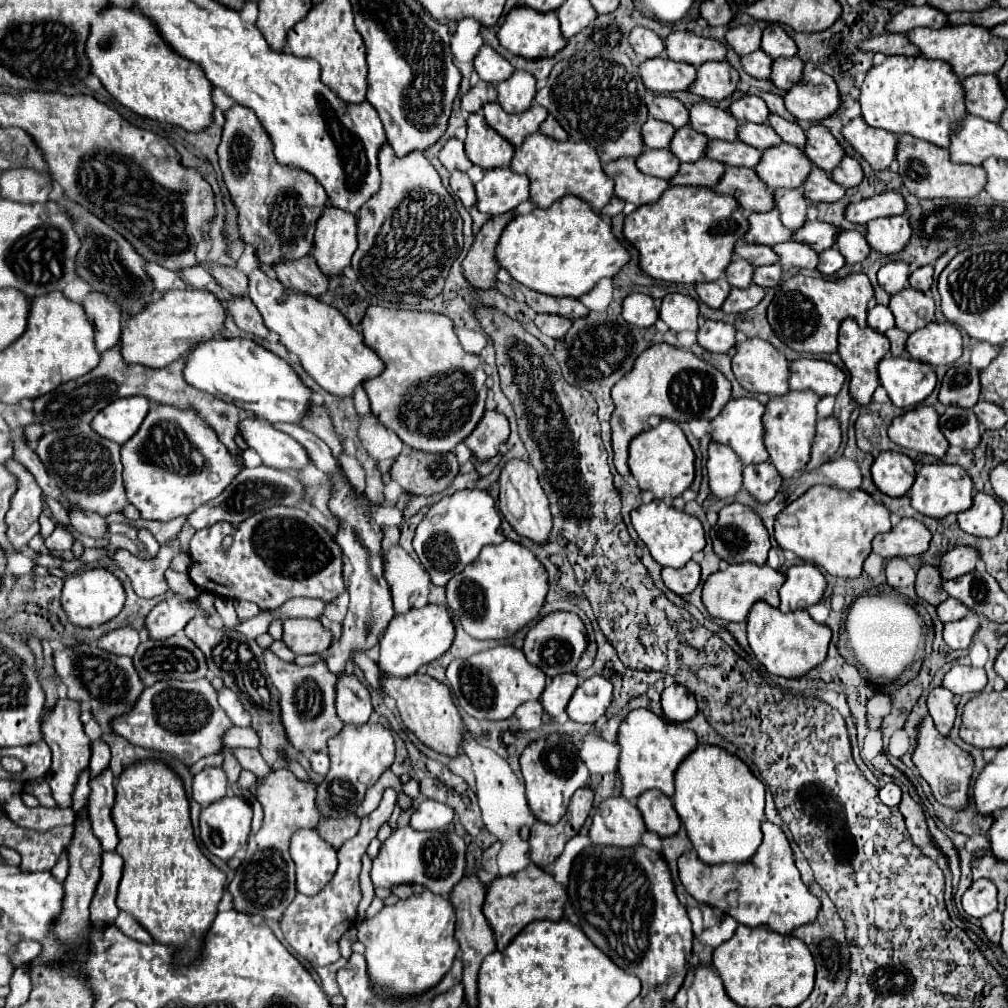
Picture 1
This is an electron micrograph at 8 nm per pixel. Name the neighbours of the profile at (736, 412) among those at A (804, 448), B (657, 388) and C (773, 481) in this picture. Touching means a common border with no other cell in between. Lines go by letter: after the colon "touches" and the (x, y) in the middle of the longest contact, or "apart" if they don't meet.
A: touches (764, 433)
B: touches (720, 411)
C: touches (756, 463)

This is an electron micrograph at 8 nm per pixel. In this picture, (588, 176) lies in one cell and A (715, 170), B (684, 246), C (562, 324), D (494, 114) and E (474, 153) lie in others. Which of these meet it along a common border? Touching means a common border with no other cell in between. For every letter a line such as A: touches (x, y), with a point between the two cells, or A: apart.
A: apart
B: apart
C: apart
D: touches (525, 138)
E: touches (511, 158)

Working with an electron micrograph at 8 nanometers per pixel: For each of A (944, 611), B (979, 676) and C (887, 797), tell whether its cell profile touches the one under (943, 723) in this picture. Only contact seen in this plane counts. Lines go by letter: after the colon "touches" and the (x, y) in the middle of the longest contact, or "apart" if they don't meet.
A: apart
B: touches (949, 690)
C: apart

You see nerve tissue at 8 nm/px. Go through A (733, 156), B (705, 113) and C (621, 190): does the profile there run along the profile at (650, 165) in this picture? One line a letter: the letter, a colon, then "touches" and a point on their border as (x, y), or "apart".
A: apart
B: apart
C: touches (649, 174)

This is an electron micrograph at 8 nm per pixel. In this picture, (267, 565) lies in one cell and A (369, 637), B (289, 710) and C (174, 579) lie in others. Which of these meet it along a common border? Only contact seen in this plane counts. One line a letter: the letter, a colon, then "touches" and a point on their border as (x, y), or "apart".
A: touches (338, 546)
B: apart
C: touches (194, 582)

